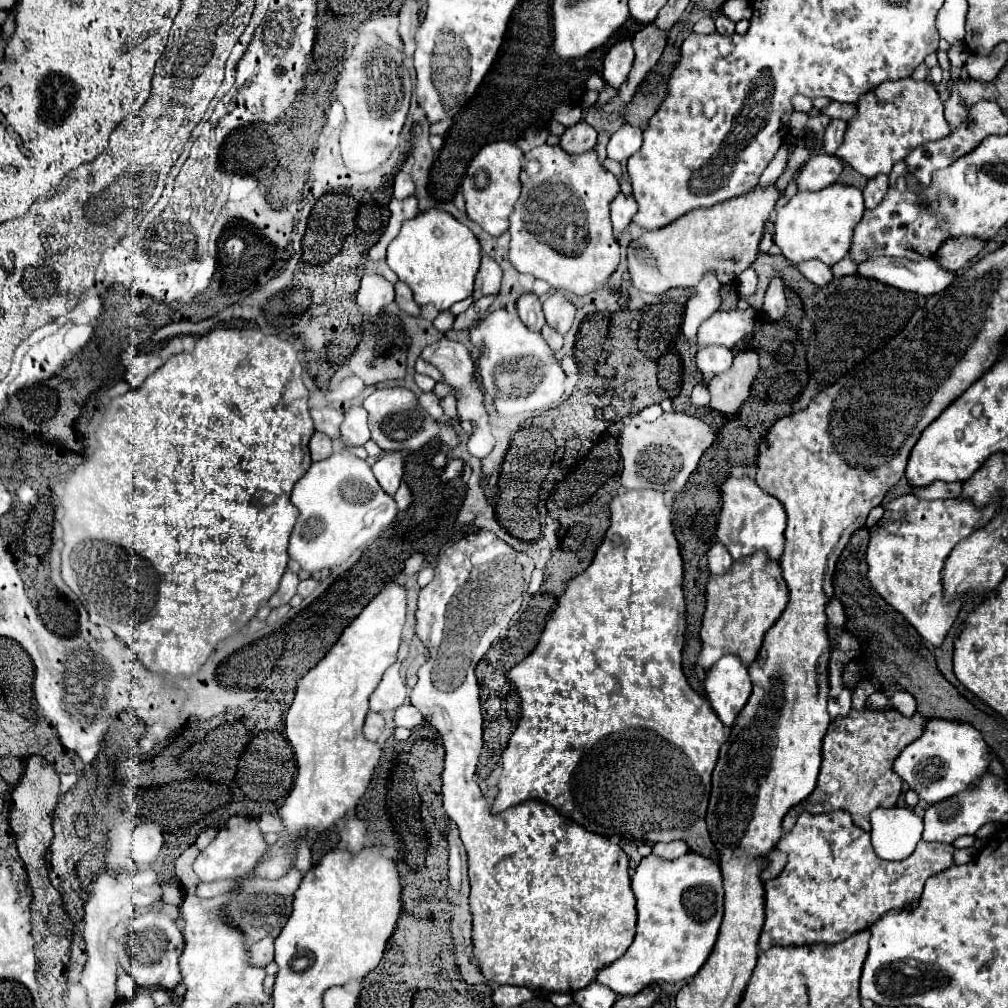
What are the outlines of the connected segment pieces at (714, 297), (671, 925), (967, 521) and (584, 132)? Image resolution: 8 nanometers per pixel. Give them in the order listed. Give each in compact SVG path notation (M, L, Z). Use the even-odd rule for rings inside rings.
M705 275L705 279L695 287L695 293L687 299L681 325L681 331L687 339L695 339L699 325L719 309L719 287L721 285L713 275Z
M687 853L677 859L663 859L657 855L647 855L635 869L635 875L631 879L633 893L637 899L637 935L631 947L609 967L597 973L597 983L607 985L613 989L619 997L623 995L637 995L643 987L655 981L683 981L693 977L701 965L707 961L719 933L719 925L724 913L724 891L721 883L721 869L719 863L715 863L709 857Z
M903 495L883 505L885 515L869 529L871 541L865 549L867 579L873 589L899 611L915 631L933 645L941 645L953 621L961 611L961 601L947 603L943 595L941 569L953 547L971 535L975 529L987 525L1001 509L999 501L985 507L973 507L971 499L935 499L927 501L917 495Z
M585 121L565 129L565 133L561 137L561 147L573 155L579 155L579 153L593 149L595 143L597 143L597 131Z

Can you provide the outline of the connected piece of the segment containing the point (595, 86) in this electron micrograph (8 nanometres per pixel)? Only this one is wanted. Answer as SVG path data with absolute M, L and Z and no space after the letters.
M592 73L589 75L585 87L587 90L595 91L597 94L599 94L605 89L606 82L600 74Z

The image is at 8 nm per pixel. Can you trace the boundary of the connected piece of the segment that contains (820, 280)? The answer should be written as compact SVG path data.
M803 261L803 263L797 265L797 269L799 269L801 275L805 275L805 279L809 279L811 283L815 283L819 287L825 285L825 283L829 283L833 279L833 273L831 273L831 269L825 263Z

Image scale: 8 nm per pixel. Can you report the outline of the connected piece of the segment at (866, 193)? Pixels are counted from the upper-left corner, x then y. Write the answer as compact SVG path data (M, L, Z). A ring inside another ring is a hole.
M875 175L873 179L869 179L869 183L863 189L863 197L865 197L865 207L873 209L877 207L877 203L881 203L885 189L889 189L887 183L887 175Z

